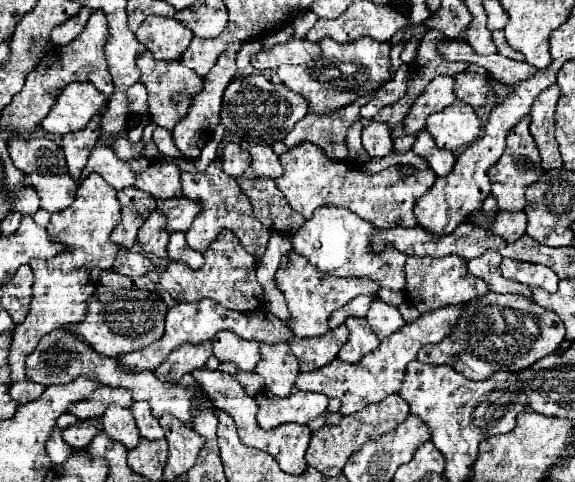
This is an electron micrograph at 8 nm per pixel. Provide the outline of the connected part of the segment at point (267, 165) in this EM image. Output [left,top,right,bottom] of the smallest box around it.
[244,143,282,179]

